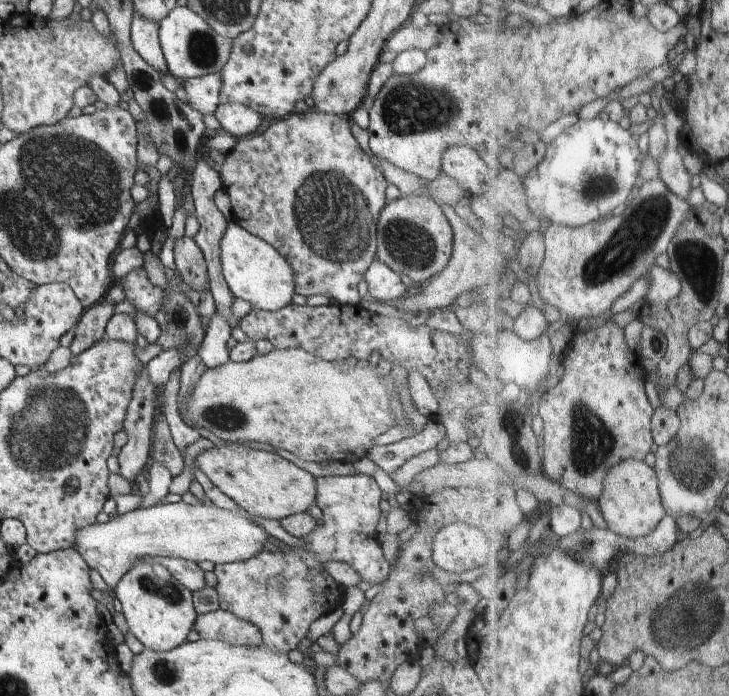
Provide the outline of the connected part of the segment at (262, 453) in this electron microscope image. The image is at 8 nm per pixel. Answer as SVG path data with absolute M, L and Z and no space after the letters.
M216 442L214 447L198 454L193 464L194 469L204 473L212 484L225 492L250 516L279 521L293 514L304 513L310 505L315 504L316 478L279 454L268 452L268 450L258 450L258 448L244 445L238 446L237 443Z

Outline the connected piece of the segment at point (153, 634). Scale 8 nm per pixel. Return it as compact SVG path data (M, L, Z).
M142 561L130 567L127 573L116 583L113 595L120 600L121 612L125 616L130 632L147 649L158 652L168 652L186 641L186 636L190 630L193 630L193 624L198 616L193 605L193 592L181 585L163 564L156 561Z

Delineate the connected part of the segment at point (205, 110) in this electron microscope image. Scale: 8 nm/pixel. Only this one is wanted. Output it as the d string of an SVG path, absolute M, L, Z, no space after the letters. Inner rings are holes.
M221 72L210 73L202 77L192 77L184 82L188 94L188 104L201 112L202 116L213 114L221 103L219 97L222 86Z

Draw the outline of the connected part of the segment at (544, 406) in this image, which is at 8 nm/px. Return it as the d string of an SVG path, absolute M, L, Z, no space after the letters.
M607 321L601 327L575 334L574 346L564 364L563 379L540 400L540 415L544 420L544 471L588 499L598 502L604 496L606 479L622 461L632 457L644 461L658 447L654 426L658 408L654 408L648 394L650 373L640 362L644 362L644 356L630 346L626 327Z

